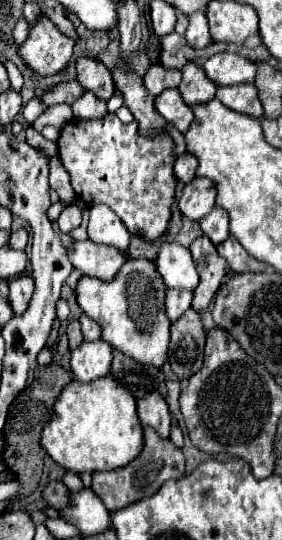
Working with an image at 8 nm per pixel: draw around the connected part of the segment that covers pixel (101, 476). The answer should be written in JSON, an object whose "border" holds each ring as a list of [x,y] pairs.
{"border":[[[145,428],[145,446],[143,452],[127,466],[115,472],[99,472],[93,474],[93,492],[101,498],[101,502],[113,512],[119,508],[127,508],[127,504],[135,504],[143,498],[153,496],[167,480],[181,478],[185,474],[185,458],[179,448],[171,444],[171,440],[163,440],[151,428]]]}

